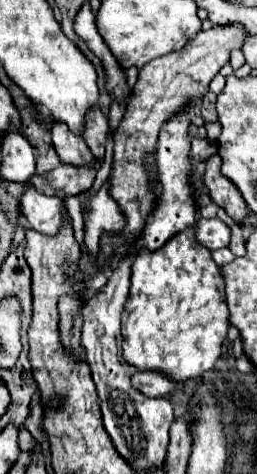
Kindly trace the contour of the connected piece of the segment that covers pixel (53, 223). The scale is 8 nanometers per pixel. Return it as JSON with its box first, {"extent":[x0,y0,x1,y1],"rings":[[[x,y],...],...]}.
{"extent":[19,187,63,235],"rings":[[[29,187],[19,197],[19,211],[23,215],[23,221],[27,227],[37,229],[45,235],[59,233],[63,225],[63,201],[59,197],[51,197],[45,193],[39,193],[35,187]]]}

